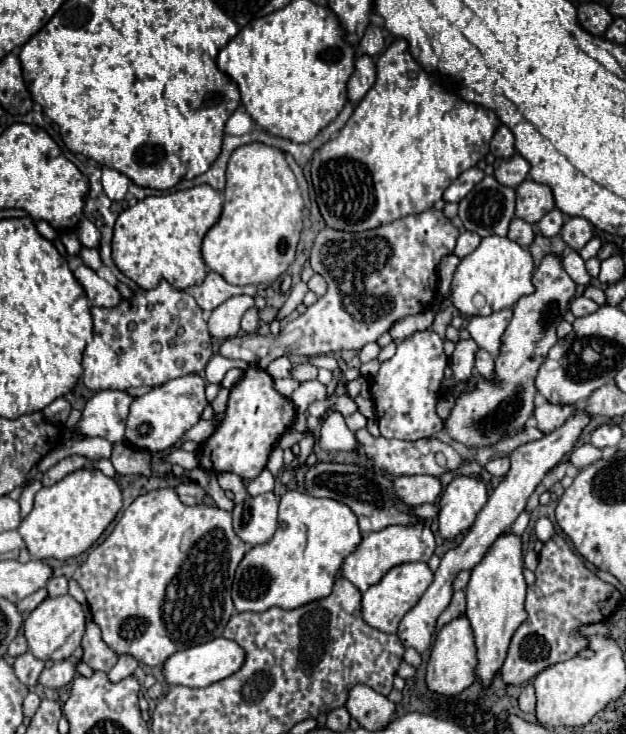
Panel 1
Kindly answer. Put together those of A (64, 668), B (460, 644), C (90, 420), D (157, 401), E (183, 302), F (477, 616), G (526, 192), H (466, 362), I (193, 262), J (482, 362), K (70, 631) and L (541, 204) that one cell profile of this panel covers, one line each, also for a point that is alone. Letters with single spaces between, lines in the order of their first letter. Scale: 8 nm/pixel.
A
B
C
D
E
F
G L
H
I
J
K

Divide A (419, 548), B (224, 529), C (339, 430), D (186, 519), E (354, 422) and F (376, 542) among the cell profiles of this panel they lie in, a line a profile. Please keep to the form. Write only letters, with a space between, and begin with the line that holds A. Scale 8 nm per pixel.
A F
B D
C
E

